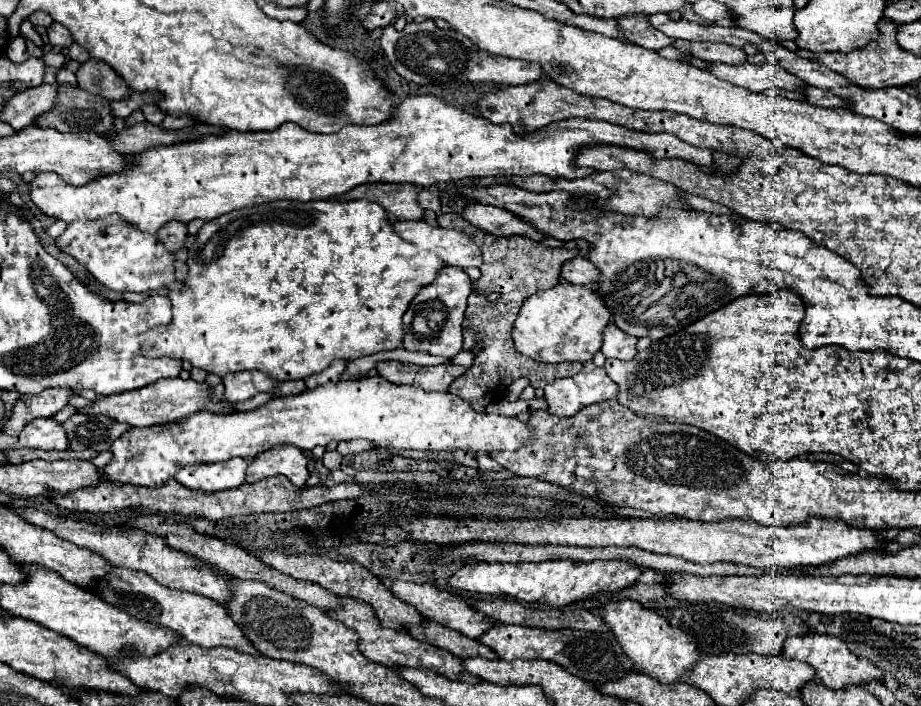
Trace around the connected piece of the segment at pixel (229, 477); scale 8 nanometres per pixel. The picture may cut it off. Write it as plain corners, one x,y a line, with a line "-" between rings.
231,458
227,462
215,462
215,466
187,466
179,470
175,480
193,490
201,488
207,492
217,492
241,486
245,482
245,470
245,458

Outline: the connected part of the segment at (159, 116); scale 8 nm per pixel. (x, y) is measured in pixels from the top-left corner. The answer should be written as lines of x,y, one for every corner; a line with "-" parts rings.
147,104
147,106
143,106
141,112
143,112
145,120
151,122
151,124
159,124
159,122
165,118
165,114
163,114
155,104

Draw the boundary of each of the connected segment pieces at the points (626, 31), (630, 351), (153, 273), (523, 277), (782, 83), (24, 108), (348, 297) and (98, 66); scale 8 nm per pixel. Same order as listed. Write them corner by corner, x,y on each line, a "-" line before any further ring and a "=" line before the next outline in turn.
631,14
631,18
619,18
619,28
623,28
623,36
629,42
647,50
659,50
663,46
673,44
669,36
649,24
649,18
645,14
=
609,324
603,332
603,354
607,358
619,358
619,360
631,360
635,358
637,338
617,330
615,324
=
119,216
103,220
77,220
55,240
57,248
83,264
99,284
115,292
149,292
175,282
175,258
169,254
155,234
145,234
123,222
=
443,214
437,218
439,226
447,226
453,230
459,230
461,234
467,234
471,242
477,242
481,254
483,254
483,266
481,266
481,278
473,282
473,304
481,306
483,296
497,292
497,300
491,304
491,310
479,310
479,312
465,312
465,328
475,328
477,332
485,334
485,348
475,356
473,366
459,376
451,386
449,392
455,396
461,396
467,400
477,412
485,412
485,406
491,402
499,402
505,396
505,388
515,382
517,378
527,378
533,388
545,388
553,380
575,376
583,364
579,362
563,362
563,364
543,364
529,360
527,356
519,354
515,350
511,328
513,322
523,306
523,302
537,294
539,290
547,290
551,286
559,284
559,270
561,264
569,258
575,258
579,252
577,248
545,248
539,242
533,242
523,236
509,236
509,238
495,238
491,234
483,234
483,230
471,226
465,218
459,214
=
713,62
713,64
709,64
707,70
711,74
715,74
719,80
727,80
727,82
747,88
751,92
767,92
767,90
775,88
775,84
779,84
779,88
793,90
793,92
801,90
799,86
791,84
791,74
787,74
785,70
781,70
769,62
765,62
765,64
745,62
743,66
729,66
729,64
=
41,84
29,90
15,94
15,98
7,100
3,108
3,122
7,122
13,130
23,130
33,124
33,120
45,112
49,112
57,102
57,84
=
277,200
269,204
259,204
259,206
249,206
241,208
229,214
219,216
217,220
205,222
203,228
199,230
195,244
189,248
189,258
187,258
189,274
183,280
183,288
179,294
171,294
171,306
173,306
173,320
167,326
157,326
155,330
147,330
139,334
139,354
147,358
157,358
157,356
169,356
169,358
179,358
179,360
189,360
195,368
209,368
205,372
225,376
231,372
243,372
243,370
259,370
267,374
273,380
303,380
315,372
325,370
333,360
345,360
351,362
355,358
375,354
381,350
395,350
403,346
403,324
401,316
405,314
409,302
413,296
419,292
419,288
427,286
429,282
435,280
437,272
445,266
443,260
429,252
421,250
415,244
405,242
395,234
387,220
387,212
377,206
371,200
351,200
351,202
337,202
337,200
313,200
307,204
297,204
295,200
=
89,58
75,72
77,84
81,90
107,98
107,100
123,100
129,96
129,88
123,78
105,62

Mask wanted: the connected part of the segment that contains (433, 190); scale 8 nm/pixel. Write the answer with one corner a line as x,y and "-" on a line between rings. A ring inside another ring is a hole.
429,186
429,188
421,188
417,194
417,202
423,210
433,210
439,212
441,204
439,204
439,186

